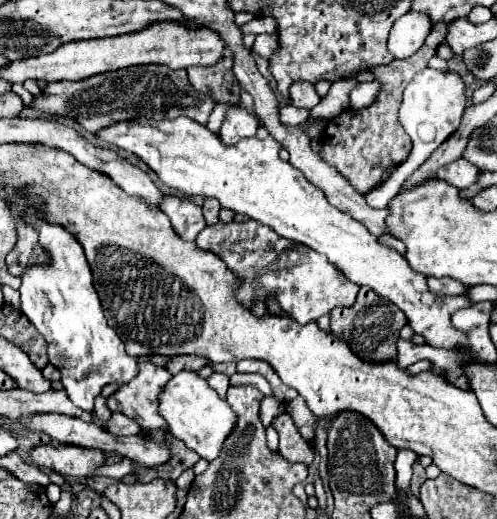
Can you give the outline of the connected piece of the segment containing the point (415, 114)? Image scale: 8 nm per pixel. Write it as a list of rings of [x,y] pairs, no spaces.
[[[424,69],[408,83],[408,87],[404,89],[404,99],[402,99],[402,107],[400,107],[400,123],[406,129],[406,133],[410,135],[414,147],[410,151],[410,157],[396,167],[396,171],[390,175],[390,179],[382,187],[376,187],[374,191],[370,191],[366,195],[366,203],[370,207],[384,209],[388,205],[388,201],[398,193],[402,183],[416,171],[416,167],[420,167],[434,153],[434,149],[458,129],[462,113],[466,109],[464,89],[466,89],[466,85],[458,73],[438,71],[438,69]]]

